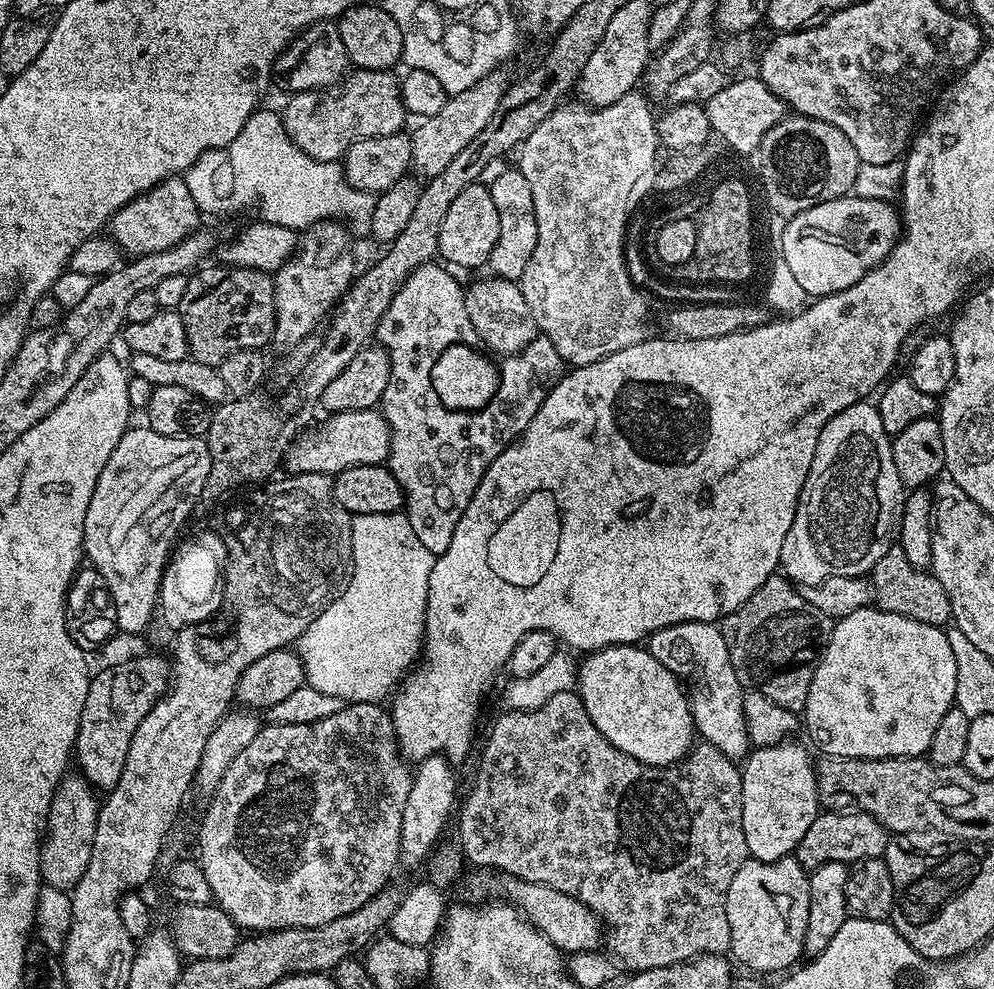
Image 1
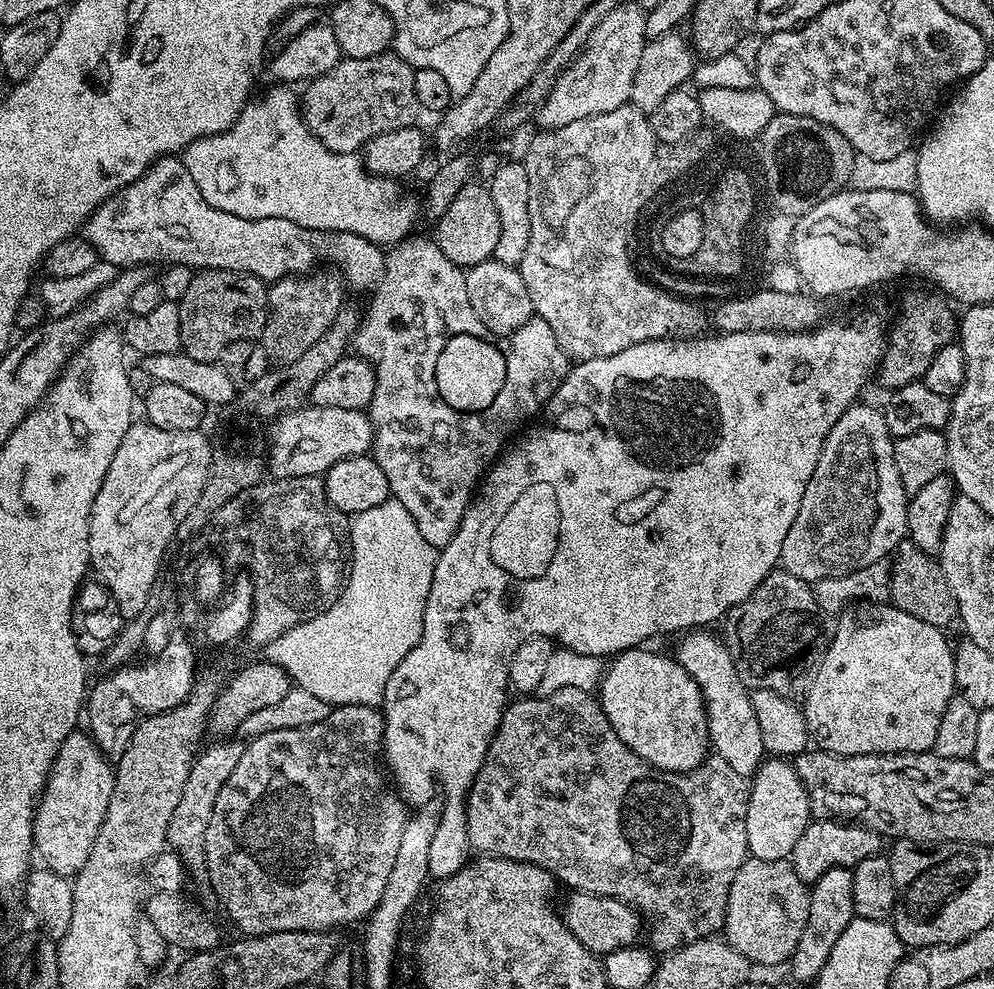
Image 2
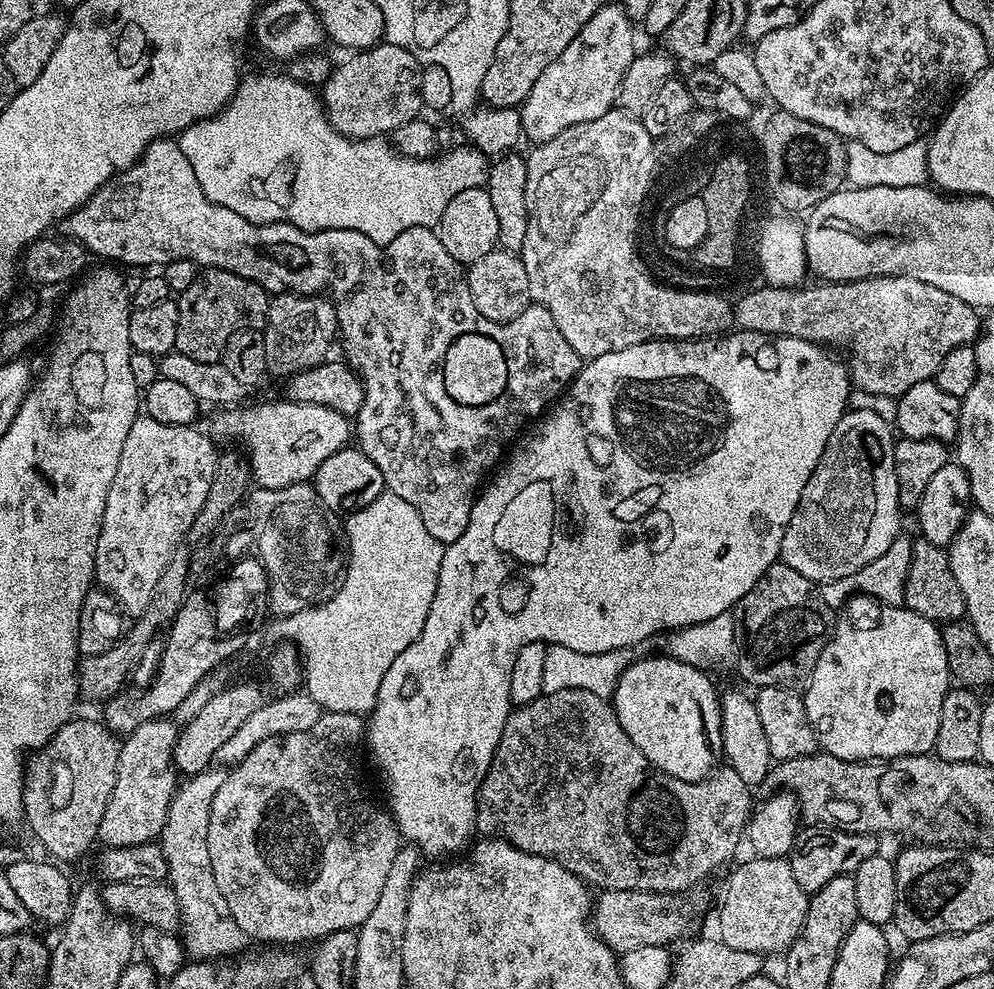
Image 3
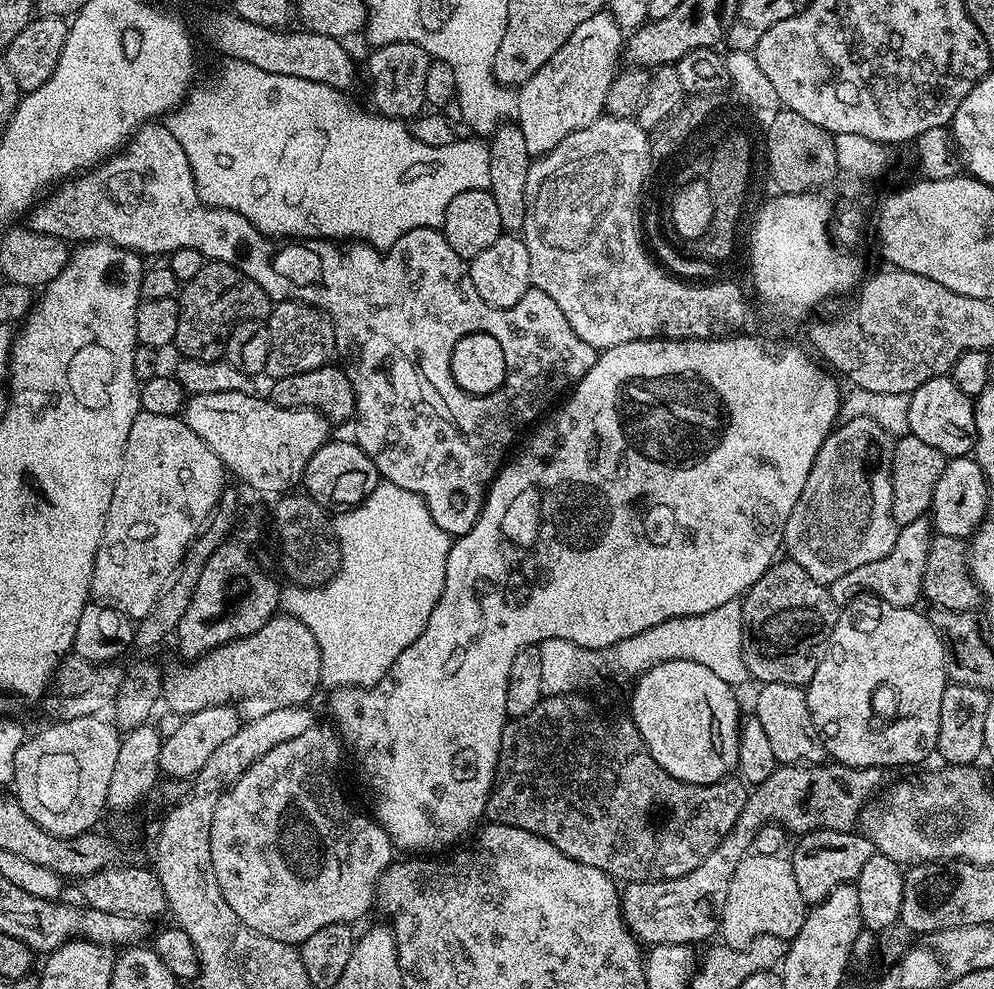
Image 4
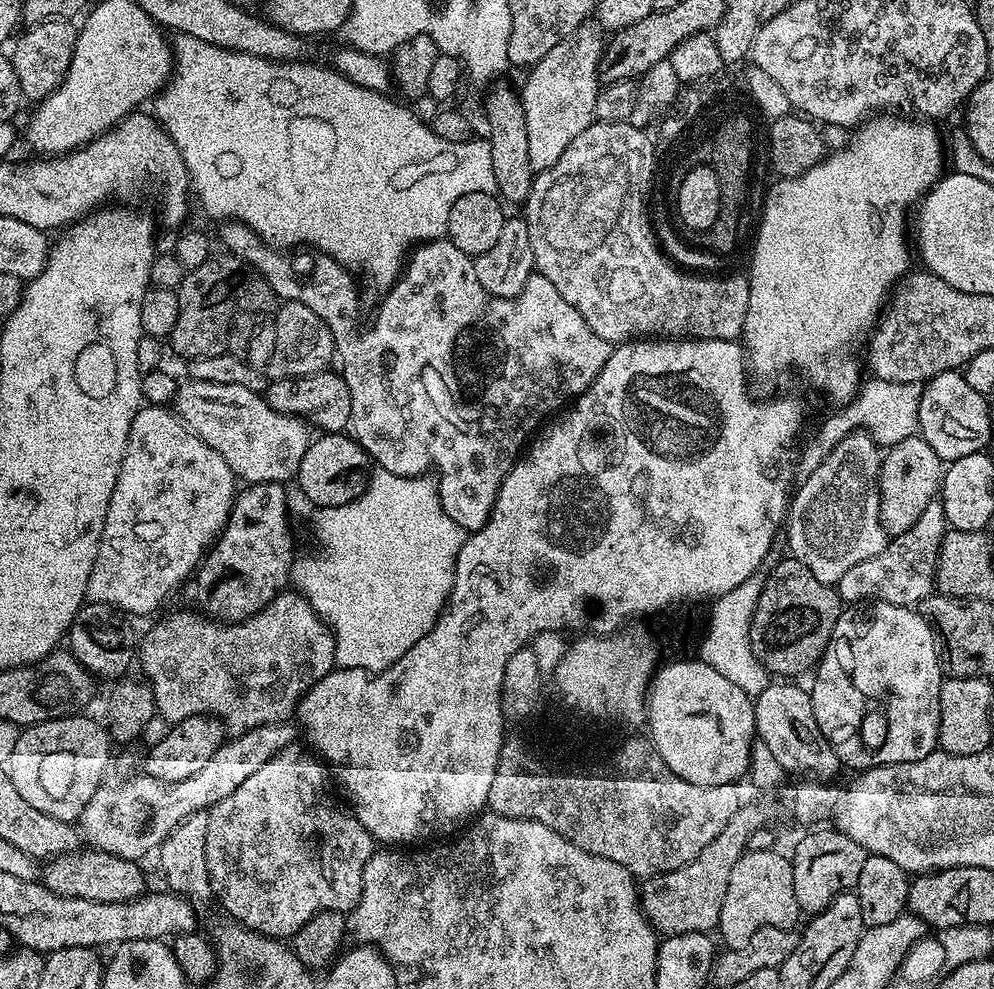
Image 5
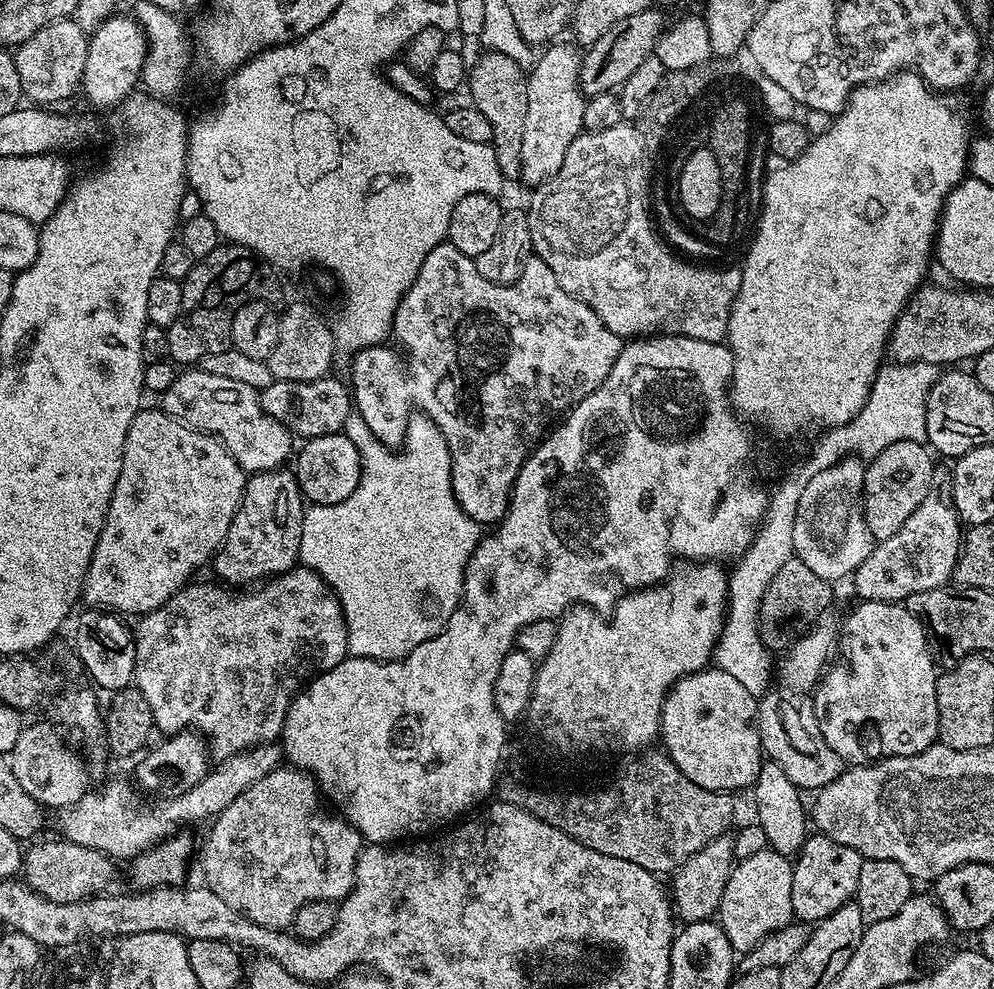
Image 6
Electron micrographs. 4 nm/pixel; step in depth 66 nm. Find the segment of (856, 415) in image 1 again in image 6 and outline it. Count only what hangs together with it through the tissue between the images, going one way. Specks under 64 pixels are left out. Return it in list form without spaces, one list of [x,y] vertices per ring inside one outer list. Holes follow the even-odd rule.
[[[848,456],[839,460],[830,470],[822,470],[802,490],[802,498],[798,498],[798,506],[794,514],[794,555],[818,578],[829,582],[837,582],[851,577],[862,562],[866,562],[872,553],[874,541],[864,521],[862,507],[862,489],[864,487],[863,459]]]

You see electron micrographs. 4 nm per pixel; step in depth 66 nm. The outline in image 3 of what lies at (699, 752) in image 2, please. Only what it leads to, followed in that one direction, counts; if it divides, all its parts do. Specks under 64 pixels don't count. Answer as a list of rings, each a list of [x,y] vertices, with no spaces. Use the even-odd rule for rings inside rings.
[[[659,654],[660,656],[648,656],[645,658],[637,658],[629,668],[622,674],[622,678],[618,678],[618,686],[614,690],[614,694],[610,698],[612,708],[618,714],[618,722],[622,722],[622,728],[626,730],[626,734],[630,734],[630,740],[634,742],[634,746],[638,746],[638,750],[642,750],[642,754],[646,754],[646,758],[655,768],[660,768],[666,774],[670,774],[674,778],[682,778],[686,782],[698,782],[705,780],[707,776],[712,775],[721,763],[724,746],[722,744],[722,714],[720,713],[720,696],[716,688],[712,685],[712,680],[707,671],[690,666],[686,662],[678,662],[670,655]]]

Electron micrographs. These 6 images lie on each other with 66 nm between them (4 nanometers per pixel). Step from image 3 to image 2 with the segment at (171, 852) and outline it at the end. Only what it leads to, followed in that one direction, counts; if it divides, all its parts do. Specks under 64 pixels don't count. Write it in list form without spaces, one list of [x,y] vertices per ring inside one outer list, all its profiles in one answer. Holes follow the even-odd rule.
[[[224,738],[220,744],[212,744],[204,753],[197,755],[190,766],[190,774],[186,778],[186,786],[182,786],[182,798],[178,798],[178,806],[174,814],[170,814],[167,847],[179,856],[187,875],[201,882],[207,881],[208,870],[204,863],[204,835],[210,822],[210,814],[214,810],[214,802],[218,798],[218,790],[230,778],[234,766],[238,766],[238,758],[244,753],[244,744],[236,738]]]

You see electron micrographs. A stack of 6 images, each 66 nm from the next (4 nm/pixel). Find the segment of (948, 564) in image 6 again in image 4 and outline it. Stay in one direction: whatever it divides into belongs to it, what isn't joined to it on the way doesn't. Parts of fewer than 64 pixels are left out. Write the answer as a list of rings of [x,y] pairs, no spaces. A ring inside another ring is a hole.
[[[927,519],[903,525],[896,533],[894,550],[890,550],[886,558],[866,562],[866,566],[858,566],[855,570],[850,570],[850,574],[842,574],[842,578],[831,584],[830,591],[834,602],[843,606],[849,604],[854,597],[867,594],[890,602],[890,606],[911,608],[919,605],[924,590],[924,567],[930,554],[933,535],[933,525]]]

